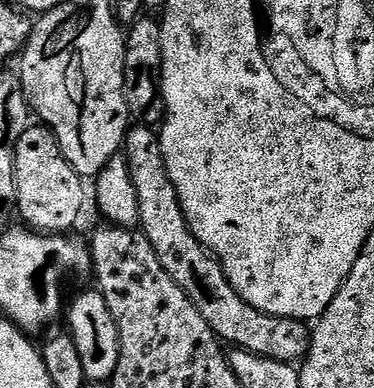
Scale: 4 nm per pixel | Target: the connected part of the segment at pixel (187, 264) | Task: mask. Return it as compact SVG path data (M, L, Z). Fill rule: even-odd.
M132 125L124 137L122 154L128 162L130 181L134 181L134 193L138 193L139 230L154 245L162 269L190 297L194 309L202 313L206 325L216 338L233 348L259 355L262 359L273 359L283 363L295 364L303 360L308 353L310 327L307 322L298 319L283 319L262 313L254 309L230 285L226 273L220 267L215 255L197 241L188 227L186 217L180 208L178 193L168 174L160 148L160 137L148 125Z

